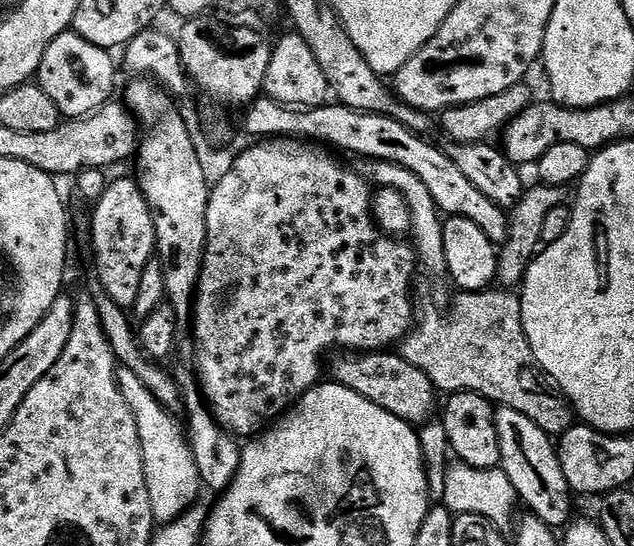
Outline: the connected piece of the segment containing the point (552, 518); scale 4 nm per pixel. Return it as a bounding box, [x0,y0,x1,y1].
[495,407,573,530]

